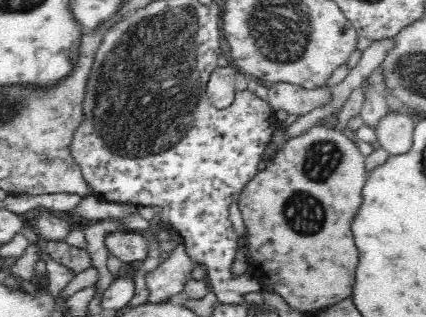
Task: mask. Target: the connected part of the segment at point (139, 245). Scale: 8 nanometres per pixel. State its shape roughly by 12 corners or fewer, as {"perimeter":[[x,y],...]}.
{"perimeter":[[138,231],[106,235],[107,250],[123,262],[142,262],[149,243]]}

